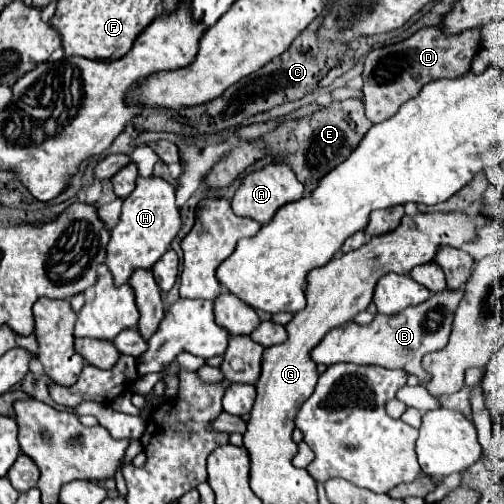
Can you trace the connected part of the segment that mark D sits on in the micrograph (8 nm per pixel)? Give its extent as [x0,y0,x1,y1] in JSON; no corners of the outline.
[363,25,481,123]

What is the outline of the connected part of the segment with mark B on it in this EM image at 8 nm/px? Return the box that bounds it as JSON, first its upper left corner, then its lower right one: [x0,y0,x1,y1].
[311,289,465,379]

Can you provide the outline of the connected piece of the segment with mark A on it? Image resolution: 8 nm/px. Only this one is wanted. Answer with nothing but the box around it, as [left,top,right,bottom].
[231,163,303,225]

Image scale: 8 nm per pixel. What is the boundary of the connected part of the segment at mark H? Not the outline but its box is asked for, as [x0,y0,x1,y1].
[107,177,181,283]

